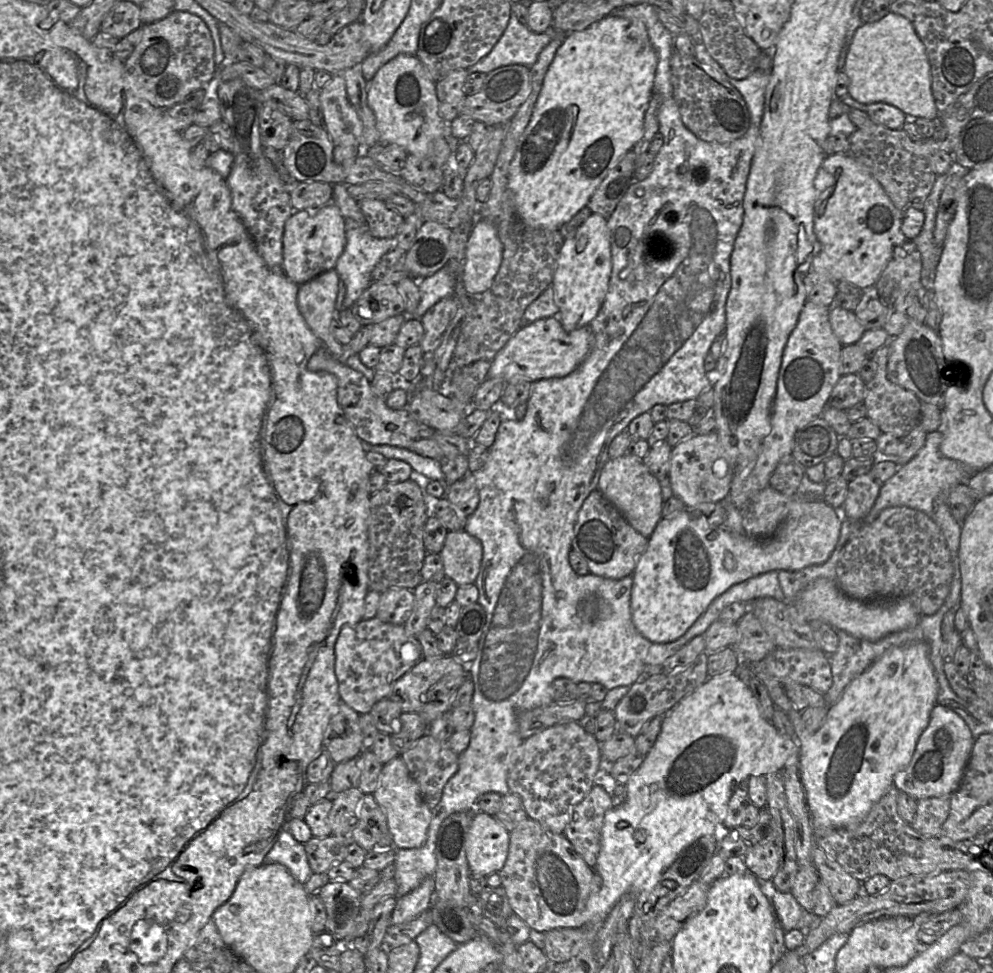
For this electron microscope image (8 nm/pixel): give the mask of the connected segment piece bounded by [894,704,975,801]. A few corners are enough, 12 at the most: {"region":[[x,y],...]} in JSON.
{"region":[[936,704],[894,786],[917,801],[951,796],[974,740]]}

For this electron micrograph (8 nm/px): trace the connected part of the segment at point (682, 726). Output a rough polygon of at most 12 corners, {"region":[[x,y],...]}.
{"region":[[736,672],[709,677],[605,813],[595,938],[750,777],[798,758]]}

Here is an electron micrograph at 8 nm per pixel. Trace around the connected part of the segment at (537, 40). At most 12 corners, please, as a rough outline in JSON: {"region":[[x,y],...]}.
{"region":[[512,12],[491,51],[467,68],[488,74],[520,64],[530,68],[560,33],[534,33]]}

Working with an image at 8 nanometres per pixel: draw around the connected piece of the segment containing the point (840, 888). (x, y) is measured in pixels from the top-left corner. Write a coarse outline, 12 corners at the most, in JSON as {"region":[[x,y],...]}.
{"region":[[814,843],[813,863],[837,906],[863,885]]}

